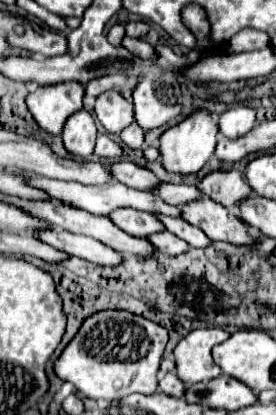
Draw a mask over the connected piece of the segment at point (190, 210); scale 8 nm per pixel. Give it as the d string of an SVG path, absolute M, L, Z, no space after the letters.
M202 196L180 206L182 218L198 226L210 240L224 240L232 244L252 244L254 238L248 234L248 226L242 220L226 210L222 204Z

